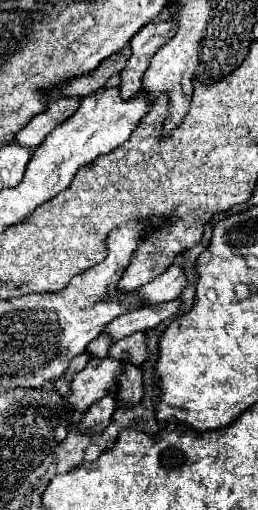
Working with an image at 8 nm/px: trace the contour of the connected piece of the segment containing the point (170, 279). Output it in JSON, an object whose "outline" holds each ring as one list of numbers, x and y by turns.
{"outline":[[177,258,173,262,173,266,167,268,167,272,157,276,149,284,141,286,137,290,137,296,145,298,145,306,147,304,155,306,155,304,161,304,165,300,177,298,183,288,185,288,185,276,183,276,183,270,181,270,181,260]]}

